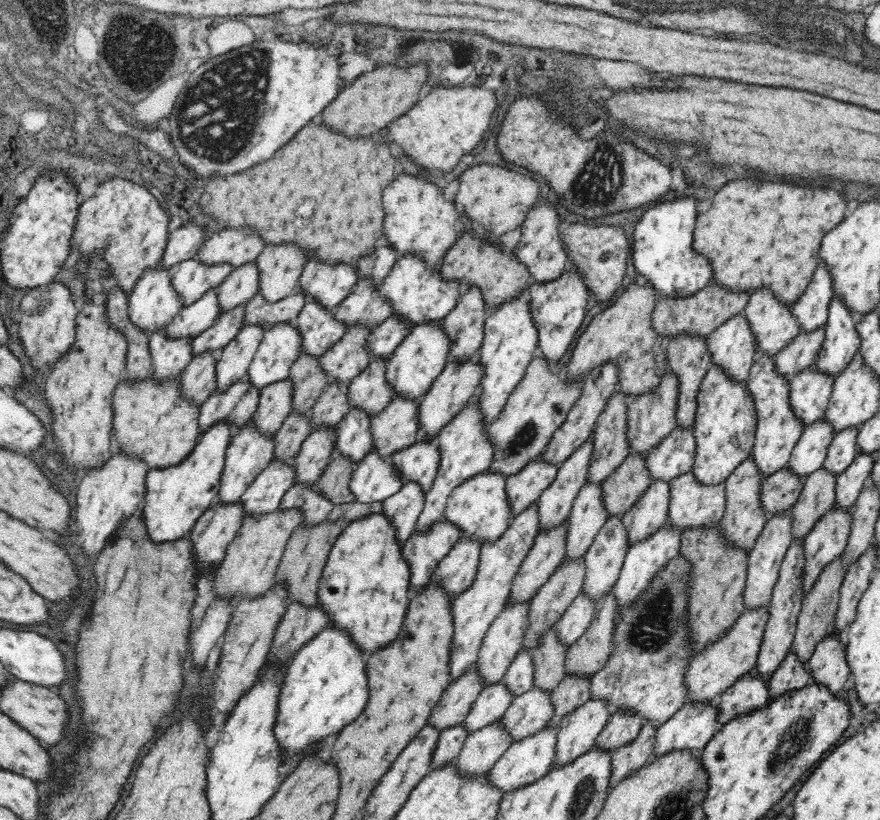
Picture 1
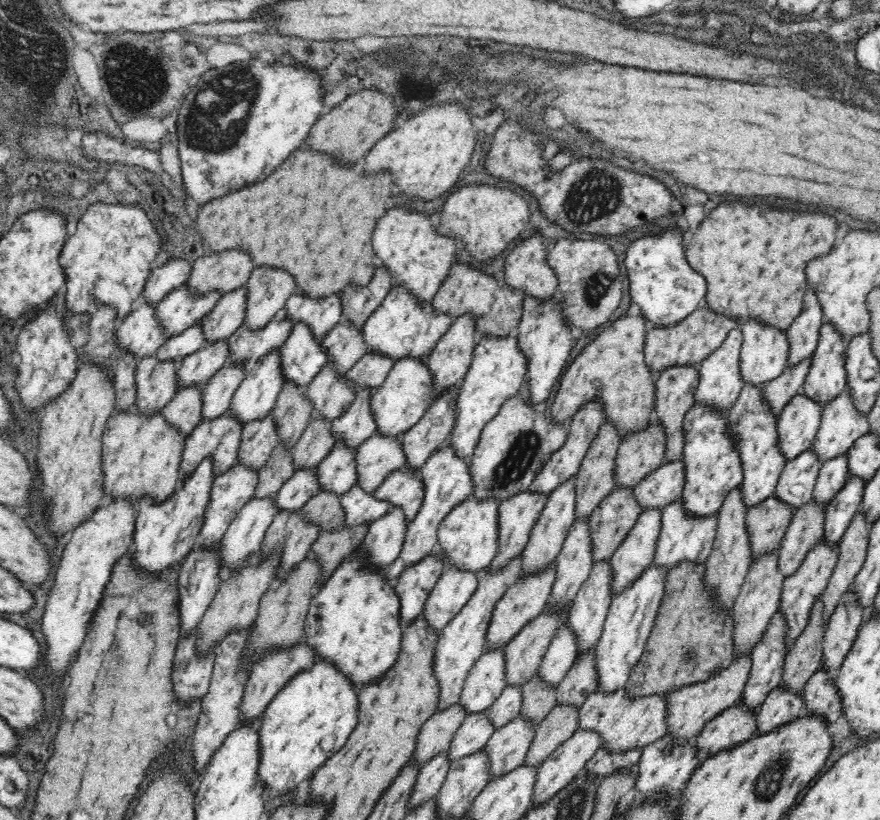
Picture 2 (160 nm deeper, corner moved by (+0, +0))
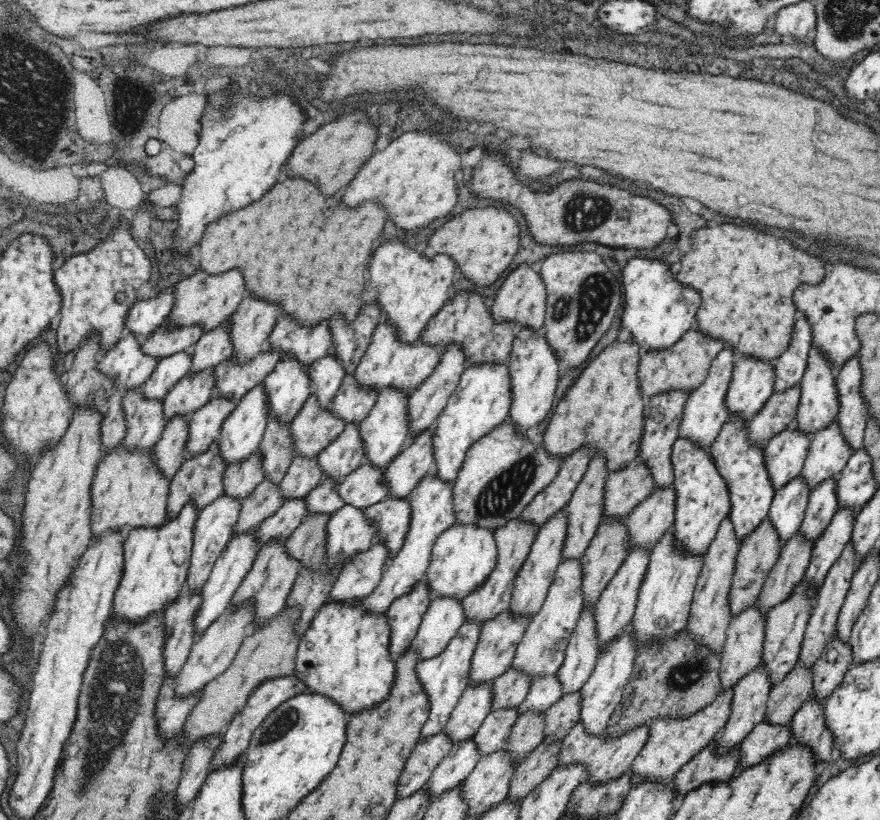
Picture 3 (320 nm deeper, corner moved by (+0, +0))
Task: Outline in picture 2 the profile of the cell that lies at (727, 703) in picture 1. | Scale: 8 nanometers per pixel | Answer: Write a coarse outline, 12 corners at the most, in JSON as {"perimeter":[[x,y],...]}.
{"perimeter":[[736,704],[696,737],[702,762],[756,733],[756,714]]}

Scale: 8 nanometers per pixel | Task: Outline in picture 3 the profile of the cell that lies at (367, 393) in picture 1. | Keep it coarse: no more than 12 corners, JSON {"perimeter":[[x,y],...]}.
{"perimeter":[[345,425],[316,457],[336,490],[366,464],[358,430]]}

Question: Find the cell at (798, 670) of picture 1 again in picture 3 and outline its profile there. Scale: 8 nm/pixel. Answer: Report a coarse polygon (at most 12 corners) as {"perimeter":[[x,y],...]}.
{"perimeter":[[762,721],[738,746],[741,772],[785,751],[790,725]]}

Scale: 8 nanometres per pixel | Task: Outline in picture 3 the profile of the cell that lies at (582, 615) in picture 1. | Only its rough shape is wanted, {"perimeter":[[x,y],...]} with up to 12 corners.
{"perimeter":[[556,675],[531,682],[526,698],[516,707],[544,714],[562,697]]}

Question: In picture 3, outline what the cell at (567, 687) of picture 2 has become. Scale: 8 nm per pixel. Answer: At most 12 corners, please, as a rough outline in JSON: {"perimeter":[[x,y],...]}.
{"perimeter":[[581,691],[544,713],[542,743],[560,743],[579,722]]}

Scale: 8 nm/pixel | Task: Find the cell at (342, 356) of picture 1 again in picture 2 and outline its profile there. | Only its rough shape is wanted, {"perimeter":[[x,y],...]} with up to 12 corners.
{"perimeter":[[328,362],[304,395],[312,419],[331,424],[348,410],[356,393]]}

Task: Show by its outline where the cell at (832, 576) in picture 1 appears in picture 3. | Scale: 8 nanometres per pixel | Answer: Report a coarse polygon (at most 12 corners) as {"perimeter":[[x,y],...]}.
{"perimeter":[[797,665],[770,691],[763,720],[790,725],[812,698]]}

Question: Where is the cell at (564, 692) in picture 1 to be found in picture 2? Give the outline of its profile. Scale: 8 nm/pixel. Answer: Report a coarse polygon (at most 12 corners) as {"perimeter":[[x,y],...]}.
{"perimeter":[[556,705],[535,729],[524,765],[538,768],[578,729]]}

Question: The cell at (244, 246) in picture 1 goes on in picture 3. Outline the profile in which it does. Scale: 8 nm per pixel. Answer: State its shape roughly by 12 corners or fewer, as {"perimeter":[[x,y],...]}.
{"perimeter":[[238,269],[198,270],[174,286],[165,321],[202,334],[228,323],[248,291]]}

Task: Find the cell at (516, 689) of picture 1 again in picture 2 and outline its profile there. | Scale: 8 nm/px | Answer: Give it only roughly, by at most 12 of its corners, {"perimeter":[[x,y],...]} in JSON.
{"perimeter":[[508,685],[486,710],[494,731],[519,716],[522,689]]}

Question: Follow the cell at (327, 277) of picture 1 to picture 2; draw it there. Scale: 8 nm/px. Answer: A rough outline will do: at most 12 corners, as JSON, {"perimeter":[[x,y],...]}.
{"perimeter":[[340,294],[291,296],[285,320],[322,340],[341,323]]}

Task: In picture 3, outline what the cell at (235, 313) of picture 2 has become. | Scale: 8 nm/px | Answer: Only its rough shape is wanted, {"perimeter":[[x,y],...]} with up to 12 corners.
{"perimeter":[[228,323],[204,333],[189,350],[188,375],[232,357]]}

